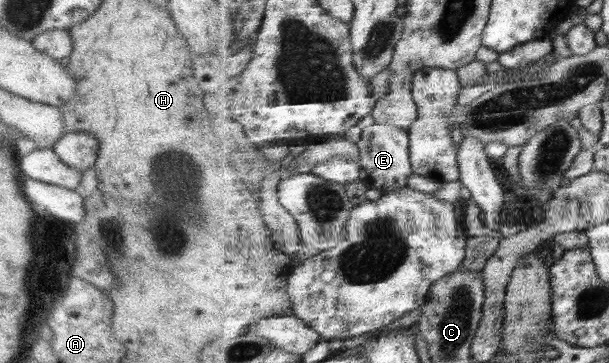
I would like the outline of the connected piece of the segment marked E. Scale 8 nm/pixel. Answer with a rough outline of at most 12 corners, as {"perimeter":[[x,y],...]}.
{"perimeter":[[374,123],[358,146],[363,180],[385,195],[413,172],[409,130]]}

